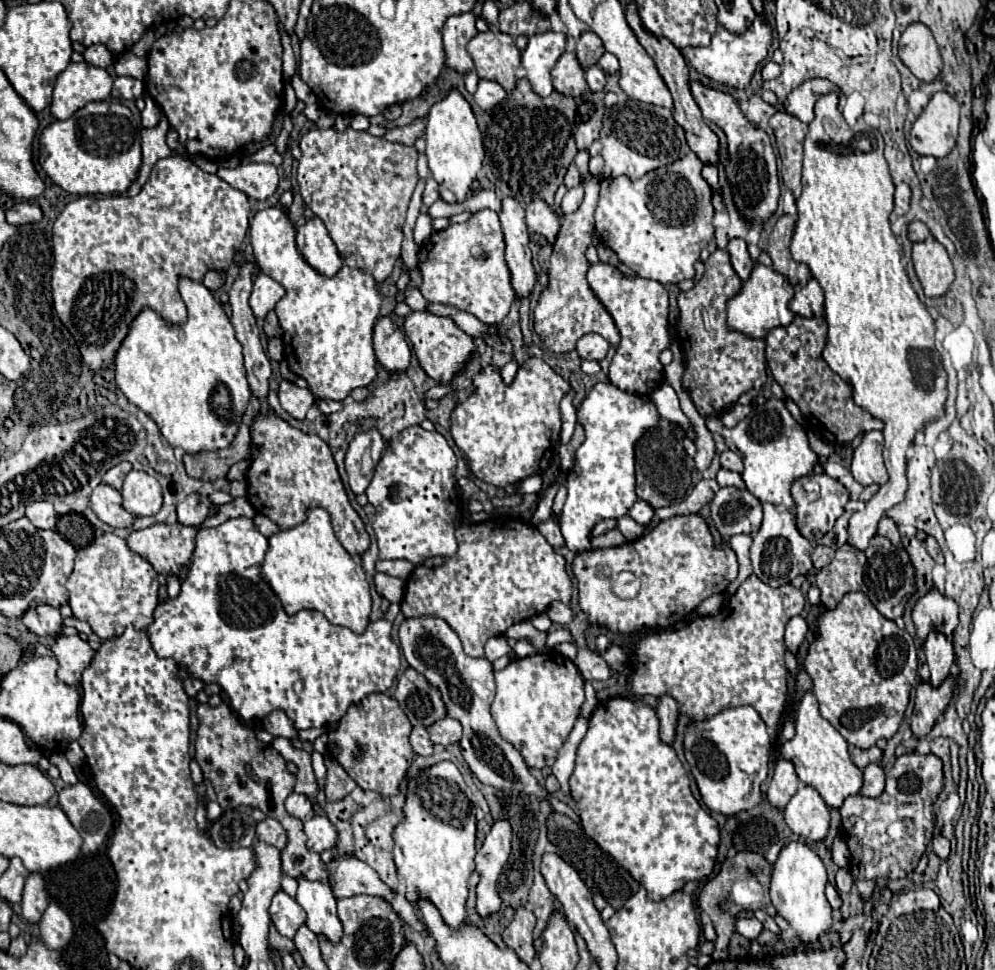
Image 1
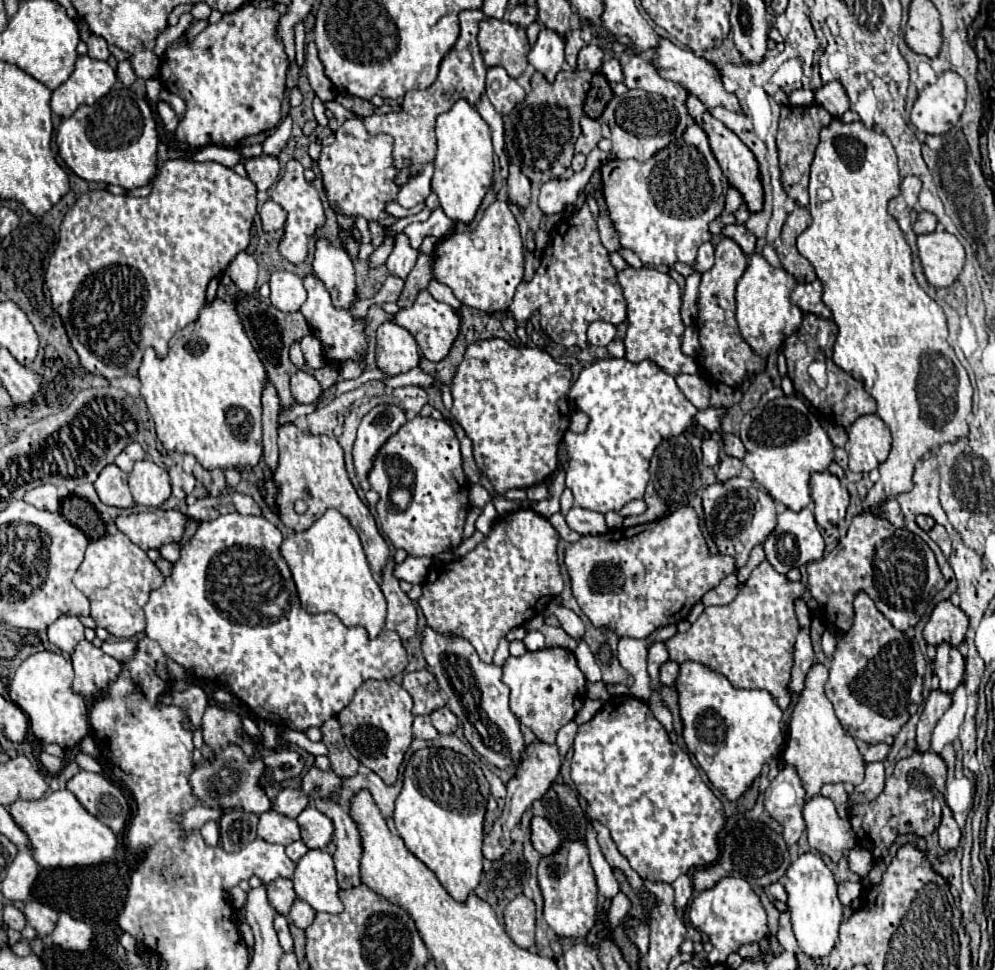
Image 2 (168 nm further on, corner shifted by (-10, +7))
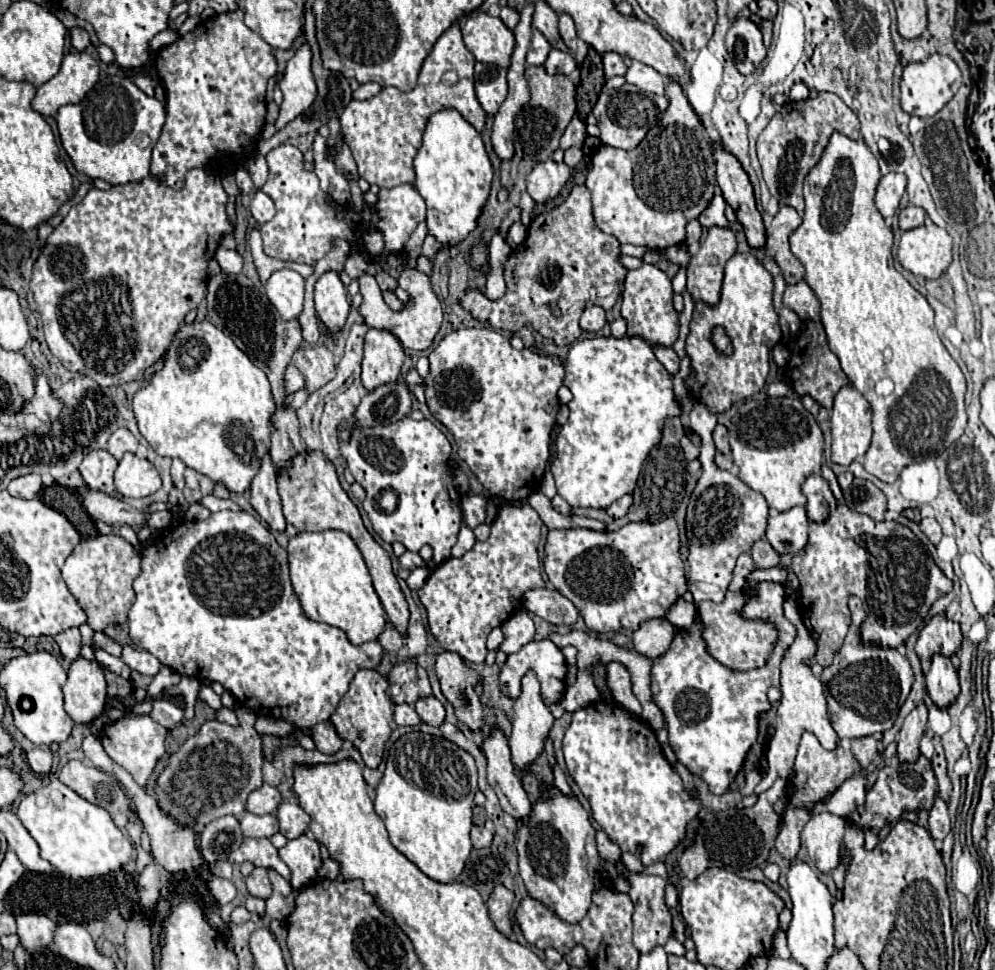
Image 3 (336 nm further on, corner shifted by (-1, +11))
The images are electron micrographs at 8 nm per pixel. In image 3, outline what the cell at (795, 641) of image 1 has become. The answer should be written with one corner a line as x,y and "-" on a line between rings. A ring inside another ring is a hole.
758,582
754,594
740,608
740,616
758,622
770,622
778,630
776,646
768,662
756,670
728,670
708,654
702,638
700,618
692,626
678,630
670,648
654,658
652,664
652,700
662,710
668,724
668,738
676,758
696,776
700,776
712,794
724,794
738,774
746,752
758,736
758,718
770,710
766,690
780,682
780,662
786,648
796,638
796,628
782,614
784,588
778,582

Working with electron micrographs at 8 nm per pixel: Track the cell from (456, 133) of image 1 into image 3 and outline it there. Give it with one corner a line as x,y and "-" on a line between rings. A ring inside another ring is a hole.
454,108
434,114
426,126
422,148
414,158
414,170
414,184
428,208
428,234
434,236
442,248
460,244
478,226
494,176
480,134

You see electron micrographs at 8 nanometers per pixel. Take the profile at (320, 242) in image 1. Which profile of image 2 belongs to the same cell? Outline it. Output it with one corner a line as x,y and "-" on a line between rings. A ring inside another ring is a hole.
317,238
313,272
325,282
337,308
349,308
355,300
355,264
343,246

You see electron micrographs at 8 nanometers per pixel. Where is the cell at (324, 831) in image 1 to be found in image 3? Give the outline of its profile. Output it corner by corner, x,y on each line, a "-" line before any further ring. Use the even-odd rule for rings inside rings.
288,800
280,802
280,806
276,808
276,818
280,822
280,832
290,840
304,834
310,824
310,816
296,802

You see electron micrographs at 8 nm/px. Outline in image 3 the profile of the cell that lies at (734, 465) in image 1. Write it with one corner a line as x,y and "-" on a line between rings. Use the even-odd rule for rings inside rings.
718,424
714,428
714,444
718,448
718,452
722,452
724,456
730,456
730,444
728,444
728,430
724,424

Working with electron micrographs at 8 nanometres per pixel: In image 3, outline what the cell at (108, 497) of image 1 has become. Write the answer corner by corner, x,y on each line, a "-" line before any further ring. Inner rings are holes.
94,450
84,456
78,470
90,488
112,494
116,490
114,480
112,480
116,466
118,466
118,460
112,458
108,450

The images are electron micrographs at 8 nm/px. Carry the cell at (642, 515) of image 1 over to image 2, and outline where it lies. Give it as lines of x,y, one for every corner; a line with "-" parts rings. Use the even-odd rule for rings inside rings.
633,500
633,502
629,502
627,506
623,506
623,508
619,510
619,514
621,514
621,516
637,516
637,514
643,514
645,510
647,510
647,506
645,506
643,500

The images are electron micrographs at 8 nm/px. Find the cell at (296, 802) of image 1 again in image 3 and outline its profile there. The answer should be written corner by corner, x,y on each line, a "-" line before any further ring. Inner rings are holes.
262,784
260,790
252,790
252,794
248,796
246,810
252,814
274,814
280,802
282,802
280,792
270,784

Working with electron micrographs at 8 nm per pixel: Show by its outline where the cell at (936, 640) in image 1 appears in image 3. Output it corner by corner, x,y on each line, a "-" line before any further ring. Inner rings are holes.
936,654
932,658
930,670
926,672
924,678
926,678
928,696
932,698
932,702
938,708
946,708
956,702
956,698
960,694
960,686
958,686
958,674
956,674
950,658

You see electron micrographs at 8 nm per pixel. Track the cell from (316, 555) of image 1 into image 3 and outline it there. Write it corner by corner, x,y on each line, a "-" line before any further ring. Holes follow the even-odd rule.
340,530
302,532
290,540
288,560
294,592
310,620
344,630
352,644
378,640
386,626
386,612
372,586
366,562
348,534

